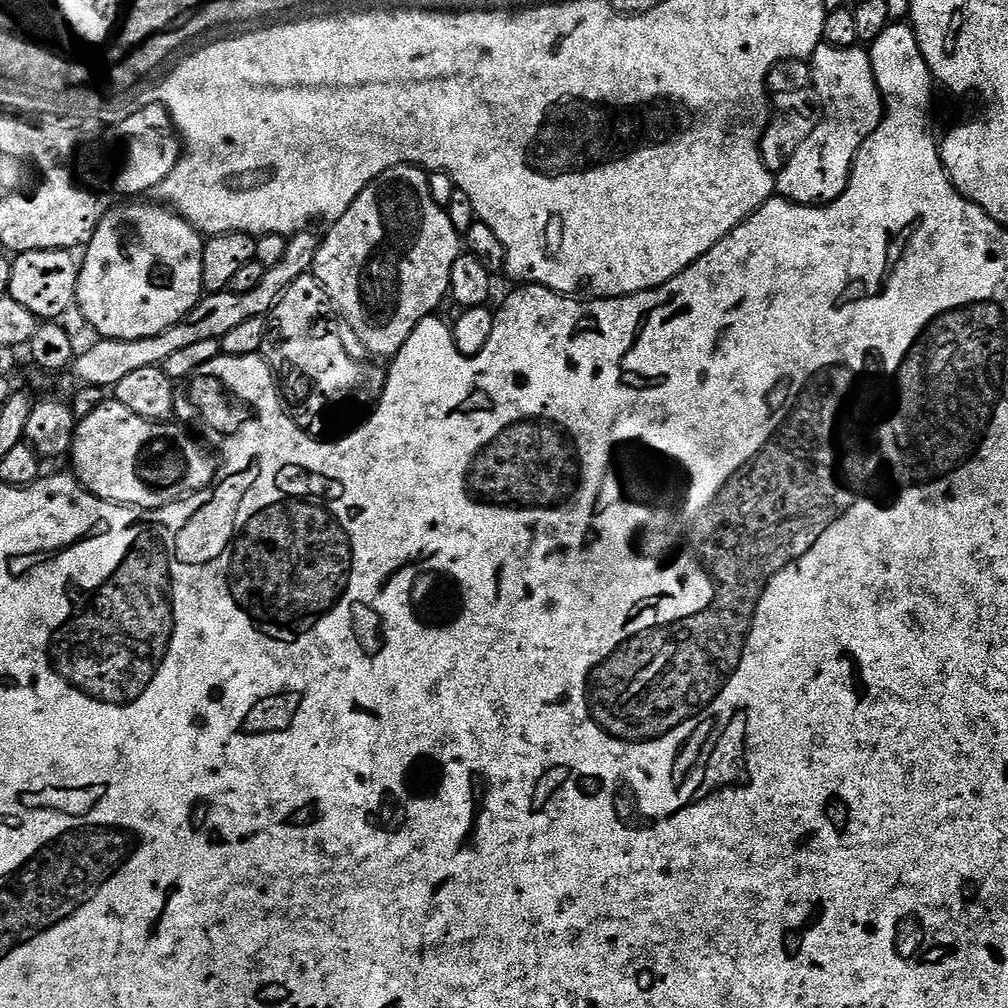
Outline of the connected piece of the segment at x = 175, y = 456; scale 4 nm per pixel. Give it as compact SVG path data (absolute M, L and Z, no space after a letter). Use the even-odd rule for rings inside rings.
M115 398L105 399L92 414L78 420L70 461L71 471L80 486L92 492L99 500L108 500L111 504L127 504L129 508L161 508L183 500L185 496L193 496L203 488L211 488L216 476L217 461L207 456L186 433L183 427L175 428L172 422L147 420L134 410L126 410L122 402Z

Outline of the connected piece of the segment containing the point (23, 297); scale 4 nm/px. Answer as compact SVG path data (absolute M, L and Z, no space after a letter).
M34 250L21 252L12 260L12 273L7 295L17 300L30 314L34 314L41 321L56 322L76 304L76 287L80 277L80 264L71 251Z

